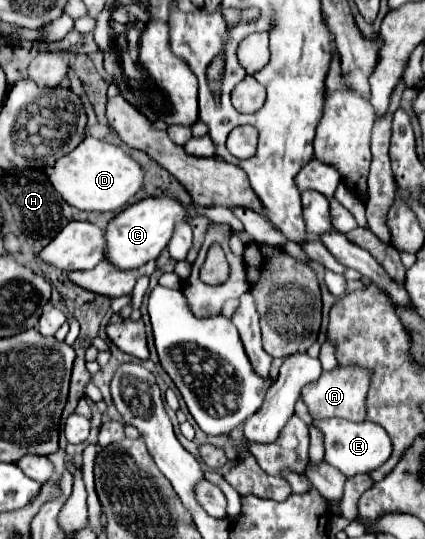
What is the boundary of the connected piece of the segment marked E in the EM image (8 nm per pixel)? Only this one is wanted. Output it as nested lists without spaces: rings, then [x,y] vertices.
[[[318,420],[314,426],[322,432],[324,438],[324,460],[338,468],[344,476],[356,476],[364,472],[372,472],[382,466],[392,454],[392,442],[388,432],[374,422],[348,422],[348,420]]]

